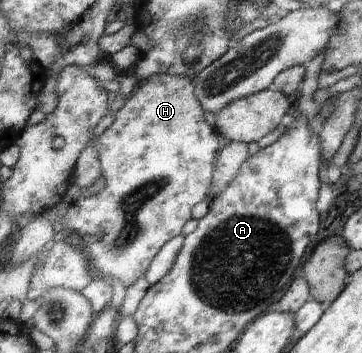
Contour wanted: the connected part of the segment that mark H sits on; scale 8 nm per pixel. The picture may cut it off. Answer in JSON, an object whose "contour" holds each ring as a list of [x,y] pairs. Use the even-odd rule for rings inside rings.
{"contour":[[[155,74],[144,80],[140,88],[135,93],[130,95],[125,101],[124,106],[116,113],[113,123],[98,135],[98,143],[96,149],[100,153],[100,162],[102,165],[102,176],[106,183],[103,189],[94,195],[79,199],[72,202],[66,214],[61,219],[63,228],[67,228],[73,235],[75,240],[80,241],[82,249],[86,251],[86,255],[92,259],[92,265],[102,271],[103,276],[111,279],[120,279],[123,285],[128,288],[132,287],[138,279],[147,278],[148,269],[154,262],[156,255],[159,255],[162,247],[167,246],[168,241],[172,241],[176,237],[182,235],[184,225],[192,219],[192,209],[209,197],[213,180],[215,179],[215,171],[219,154],[224,147],[224,140],[217,132],[215,127],[212,127],[206,119],[204,119],[204,110],[200,105],[199,99],[196,99],[196,87],[194,78],[189,76],[176,76],[175,74]]]}

